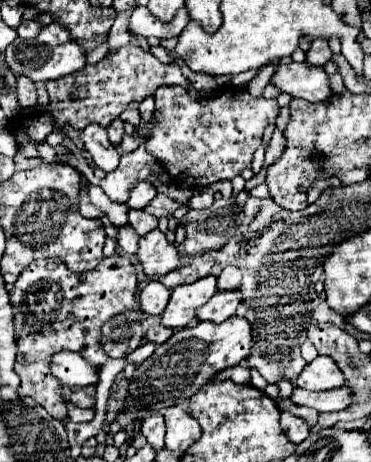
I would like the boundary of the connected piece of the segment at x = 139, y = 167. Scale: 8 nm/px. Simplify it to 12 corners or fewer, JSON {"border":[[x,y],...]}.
{"border":[[145,142],[121,156],[119,168],[98,179],[88,165],[87,151],[83,173],[111,198],[123,204],[133,186],[163,166],[147,150]]}

